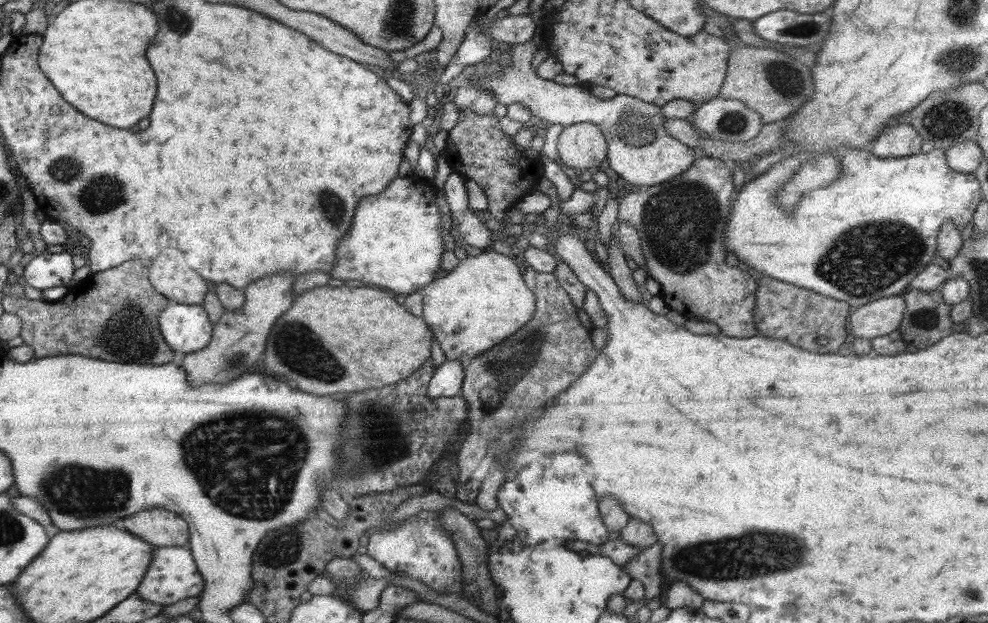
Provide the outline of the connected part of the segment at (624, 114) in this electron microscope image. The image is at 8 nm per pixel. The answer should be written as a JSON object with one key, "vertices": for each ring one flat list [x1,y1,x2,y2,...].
{"vertices":[[538,24,533,37,524,43,513,44,508,60,499,66,495,74,476,73,470,82,490,91,497,102,506,107,520,103,531,110,534,118,563,127,576,123,592,123,603,131,607,142,607,159,610,168,617,172,629,186,649,187,678,177,688,170,698,156,697,151,687,144,672,138,666,132,661,107,651,105,627,94,617,94,602,100,579,85,550,84,540,78,531,66,534,54,545,46,547,36,544,26]]}

